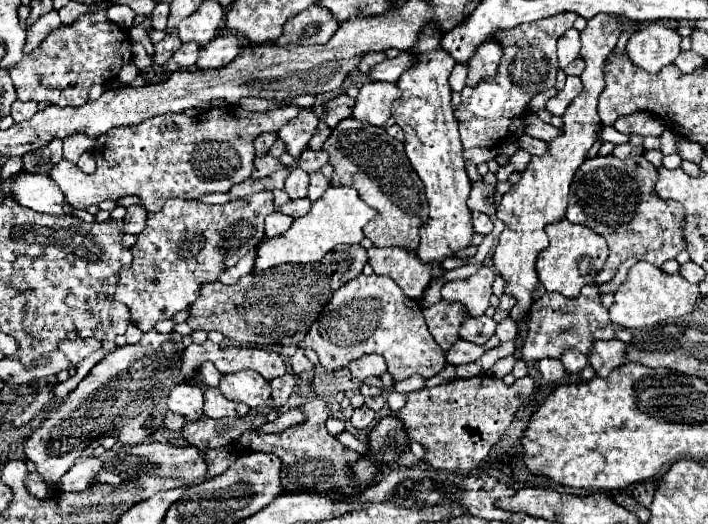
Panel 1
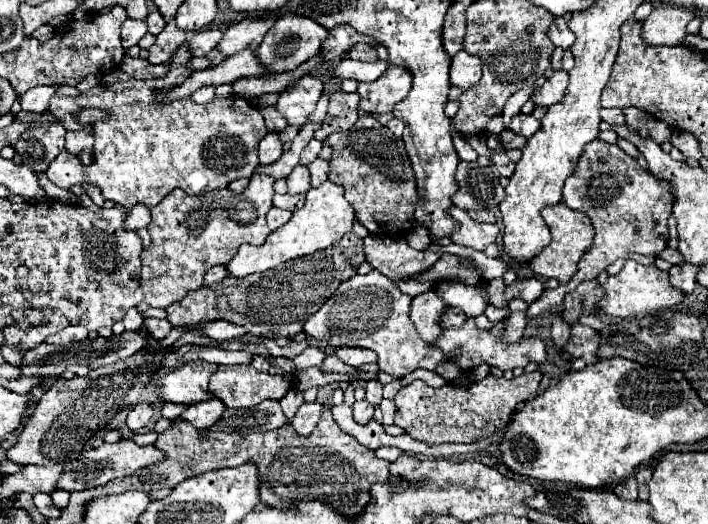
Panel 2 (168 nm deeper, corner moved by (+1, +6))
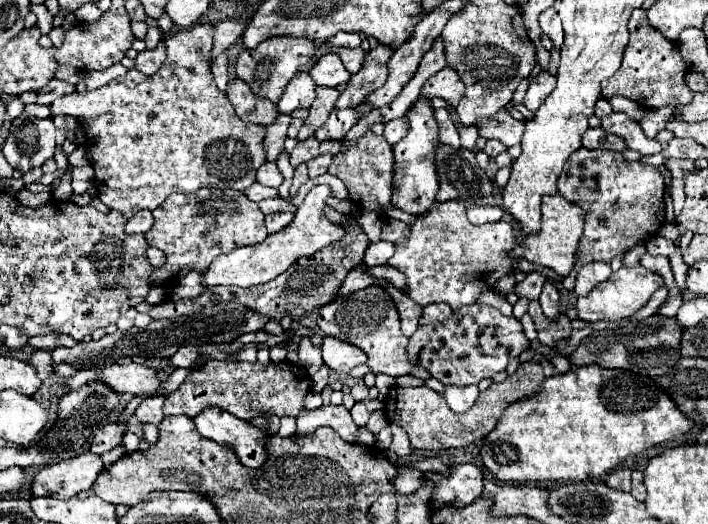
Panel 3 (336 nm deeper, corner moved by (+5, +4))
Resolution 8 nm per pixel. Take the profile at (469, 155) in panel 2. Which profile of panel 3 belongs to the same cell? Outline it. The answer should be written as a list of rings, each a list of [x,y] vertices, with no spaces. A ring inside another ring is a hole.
[[[451,119],[439,123],[439,141],[441,143],[447,143],[447,145],[451,145],[455,149],[461,147],[459,145],[459,133],[457,133],[457,129],[455,129],[455,125],[453,125]]]

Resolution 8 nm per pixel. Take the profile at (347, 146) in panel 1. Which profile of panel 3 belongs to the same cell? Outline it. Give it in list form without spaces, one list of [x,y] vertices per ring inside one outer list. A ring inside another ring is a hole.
[[[373,131],[363,135],[357,145],[349,147],[347,153],[333,157],[329,173],[339,177],[351,193],[351,201],[361,209],[373,209],[383,215],[385,207],[391,207],[391,181],[393,181],[393,153],[385,137],[377,137]]]

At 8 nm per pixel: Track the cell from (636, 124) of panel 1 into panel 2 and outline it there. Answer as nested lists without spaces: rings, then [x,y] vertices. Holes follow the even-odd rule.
[[[601,109],[601,119],[607,121],[611,127],[625,125],[625,115],[623,111],[617,111],[617,109]]]

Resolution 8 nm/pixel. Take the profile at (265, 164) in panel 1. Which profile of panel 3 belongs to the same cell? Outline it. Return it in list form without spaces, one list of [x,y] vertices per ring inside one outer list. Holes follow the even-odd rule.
[[[277,115],[275,123],[267,125],[265,133],[265,151],[267,151],[267,161],[277,161],[279,153],[283,151],[283,141],[287,137],[287,127],[291,123],[291,115]]]

